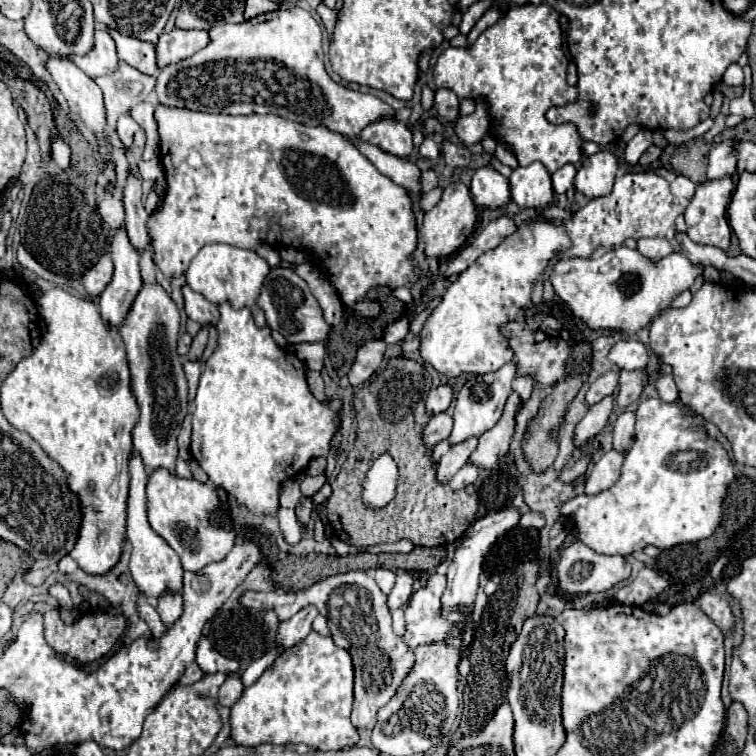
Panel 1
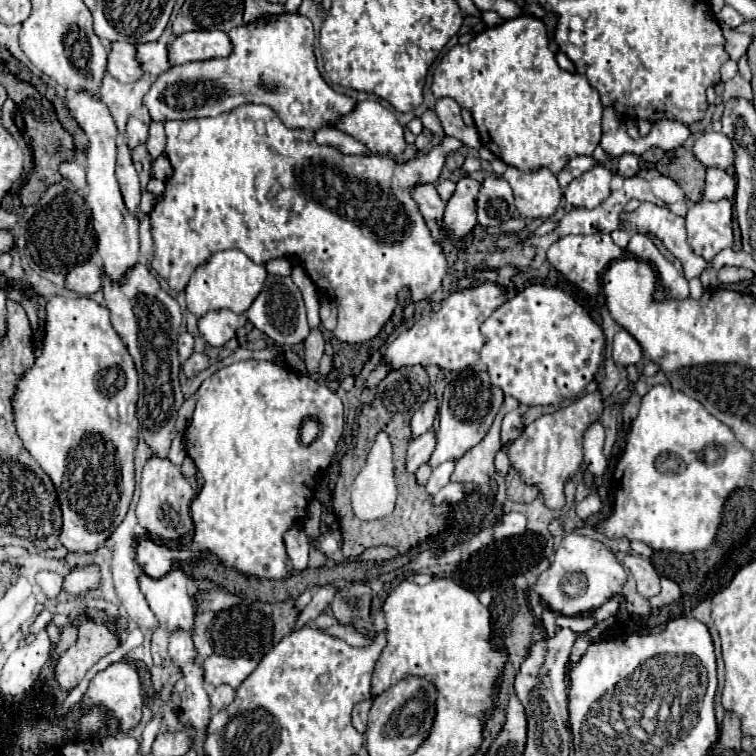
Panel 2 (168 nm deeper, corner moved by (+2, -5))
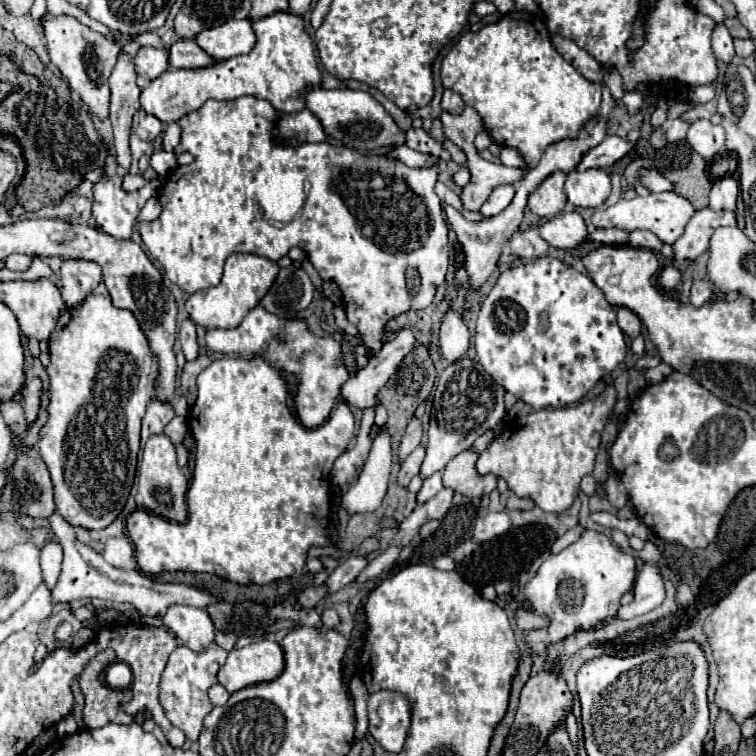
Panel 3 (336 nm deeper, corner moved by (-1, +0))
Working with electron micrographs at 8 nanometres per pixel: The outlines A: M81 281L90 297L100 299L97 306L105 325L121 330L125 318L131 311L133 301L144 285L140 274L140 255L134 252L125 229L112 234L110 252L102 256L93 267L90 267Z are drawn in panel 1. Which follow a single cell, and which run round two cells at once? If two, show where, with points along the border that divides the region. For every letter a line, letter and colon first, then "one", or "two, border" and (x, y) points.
A: two, border (109, 253), (113, 263), (113, 272), (110, 281), (100, 293), (99, 298)

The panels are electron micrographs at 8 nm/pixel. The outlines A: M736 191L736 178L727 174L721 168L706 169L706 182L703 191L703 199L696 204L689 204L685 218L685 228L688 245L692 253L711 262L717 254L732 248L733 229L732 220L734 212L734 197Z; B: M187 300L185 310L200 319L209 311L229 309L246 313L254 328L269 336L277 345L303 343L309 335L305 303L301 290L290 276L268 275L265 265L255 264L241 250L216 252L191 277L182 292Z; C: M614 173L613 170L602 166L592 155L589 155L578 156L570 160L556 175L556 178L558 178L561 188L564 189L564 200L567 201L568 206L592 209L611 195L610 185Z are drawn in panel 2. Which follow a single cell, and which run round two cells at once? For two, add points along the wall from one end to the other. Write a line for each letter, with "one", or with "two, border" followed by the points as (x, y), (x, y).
A: two, border (703, 199), (718, 201), (726, 198), (732, 202)
B: two, border (268, 275), (258, 294), (246, 312)
C: two, border (599, 164), (597, 163), (579, 174), (563, 188)

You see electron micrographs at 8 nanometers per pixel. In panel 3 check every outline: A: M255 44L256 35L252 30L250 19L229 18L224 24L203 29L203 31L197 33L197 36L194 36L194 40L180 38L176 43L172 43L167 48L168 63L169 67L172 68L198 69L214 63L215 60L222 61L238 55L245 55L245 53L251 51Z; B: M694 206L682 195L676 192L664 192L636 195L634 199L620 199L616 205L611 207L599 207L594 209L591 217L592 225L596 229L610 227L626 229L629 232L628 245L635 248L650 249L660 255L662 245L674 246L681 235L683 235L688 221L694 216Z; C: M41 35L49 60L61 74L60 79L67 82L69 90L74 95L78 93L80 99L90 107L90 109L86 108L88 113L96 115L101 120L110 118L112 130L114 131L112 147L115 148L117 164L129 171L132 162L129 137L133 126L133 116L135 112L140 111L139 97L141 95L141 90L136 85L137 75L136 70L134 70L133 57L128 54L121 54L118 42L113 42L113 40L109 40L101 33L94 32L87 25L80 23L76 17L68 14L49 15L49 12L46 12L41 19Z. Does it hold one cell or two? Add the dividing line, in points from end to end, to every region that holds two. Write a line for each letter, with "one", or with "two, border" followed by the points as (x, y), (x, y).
A: two, border (193, 42), (204, 50), (214, 60)
B: two, border (629, 232), (634, 229), (646, 229), (653, 232), (665, 243)
C: two, border (120, 54), (117, 56), (108, 77), (110, 92), (108, 100), (109, 116)

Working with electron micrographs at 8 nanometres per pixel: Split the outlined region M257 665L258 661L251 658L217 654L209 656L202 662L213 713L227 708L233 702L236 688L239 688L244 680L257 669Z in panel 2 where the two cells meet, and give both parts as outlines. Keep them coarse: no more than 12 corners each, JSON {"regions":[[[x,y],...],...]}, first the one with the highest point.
{"regions":[[[217,654],[202,662],[209,688],[239,688],[257,669],[251,658]],[[223,684],[209,688],[213,713],[227,708],[236,689]]]}

